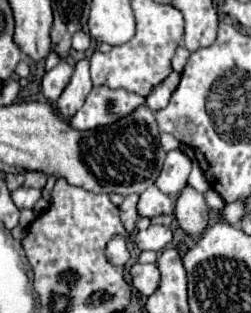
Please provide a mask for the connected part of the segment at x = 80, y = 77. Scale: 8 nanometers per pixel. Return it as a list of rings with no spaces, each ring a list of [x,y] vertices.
[[[80,59],[74,67],[74,75],[68,83],[68,87],[64,89],[64,93],[58,99],[58,111],[64,117],[72,117],[86,101],[88,93],[92,89],[92,81],[90,81],[90,61],[88,59]]]

